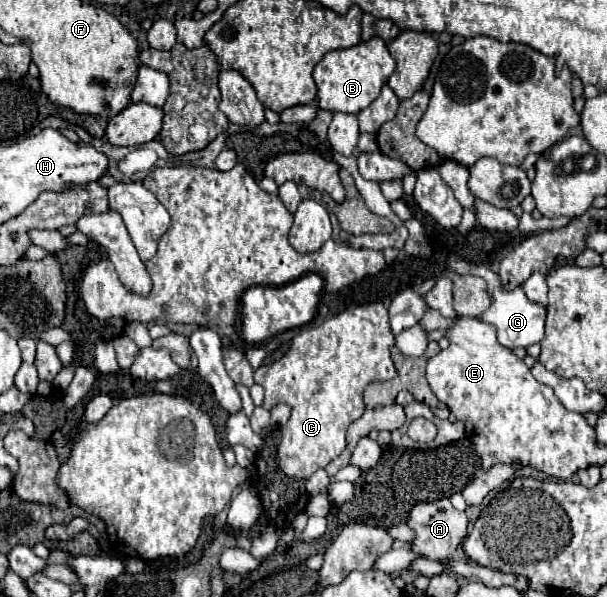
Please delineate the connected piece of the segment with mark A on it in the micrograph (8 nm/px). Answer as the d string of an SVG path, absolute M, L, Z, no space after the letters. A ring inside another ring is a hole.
M439 499L435 503L421 503L415 505L409 513L407 525L415 531L415 541L411 543L413 549L433 561L451 561L455 557L455 551L459 549L461 541L467 535L467 515L463 511L457 511L449 499Z

